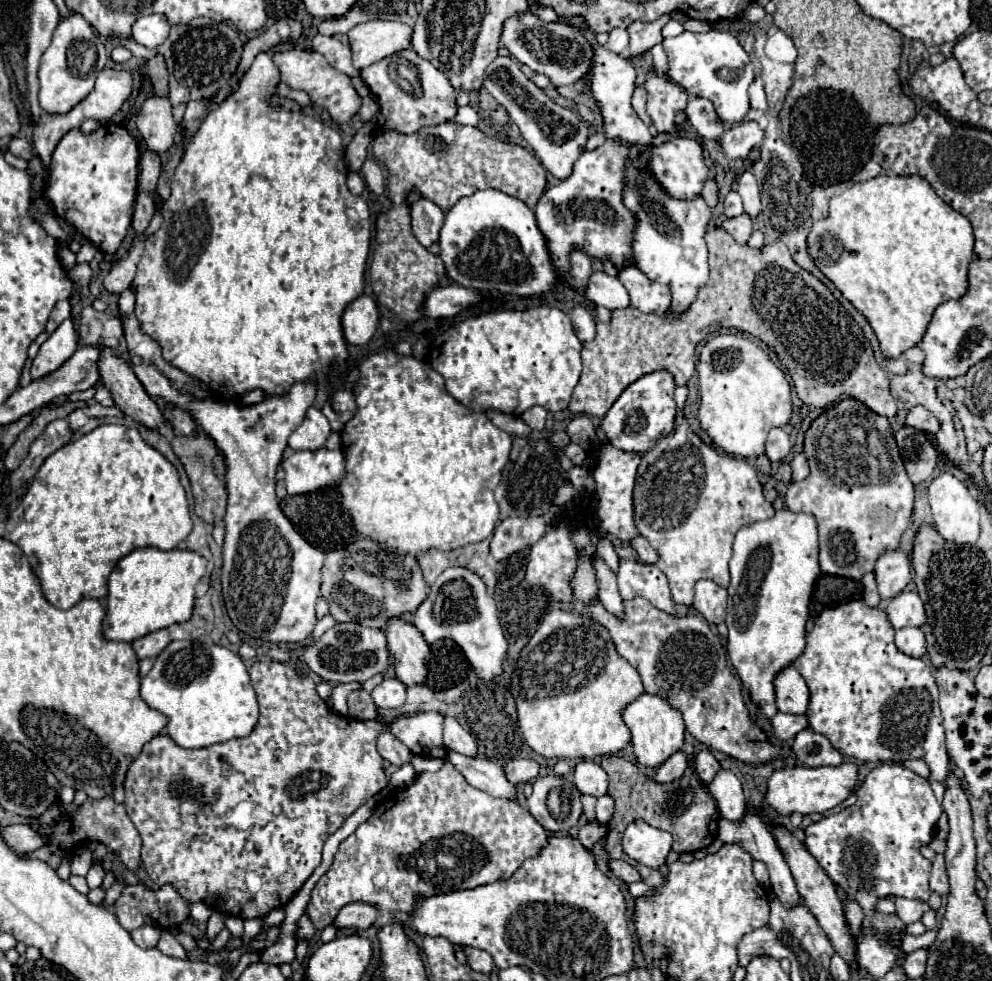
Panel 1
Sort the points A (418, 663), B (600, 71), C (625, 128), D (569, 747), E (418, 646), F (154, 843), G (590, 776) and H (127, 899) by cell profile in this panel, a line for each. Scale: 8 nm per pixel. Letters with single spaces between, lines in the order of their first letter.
A E
B C
D
F
G
H

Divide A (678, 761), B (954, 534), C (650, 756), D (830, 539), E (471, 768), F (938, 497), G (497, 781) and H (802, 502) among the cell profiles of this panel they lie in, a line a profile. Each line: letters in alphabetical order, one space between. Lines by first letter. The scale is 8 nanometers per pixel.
A
B F
C
D H
E G

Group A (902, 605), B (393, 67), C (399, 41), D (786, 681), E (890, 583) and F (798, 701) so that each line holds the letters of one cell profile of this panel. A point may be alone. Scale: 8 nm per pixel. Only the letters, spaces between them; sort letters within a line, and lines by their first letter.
A
B
C
D F
E

